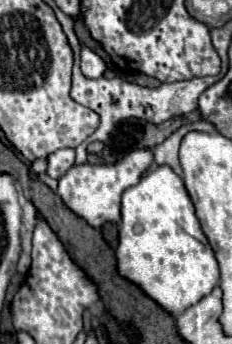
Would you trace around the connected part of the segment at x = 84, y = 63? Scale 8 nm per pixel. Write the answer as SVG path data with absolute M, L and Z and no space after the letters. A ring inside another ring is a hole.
M83 46L83 50L81 50L81 72L87 78L101 78L107 72L107 62L99 54L95 54L93 50Z

